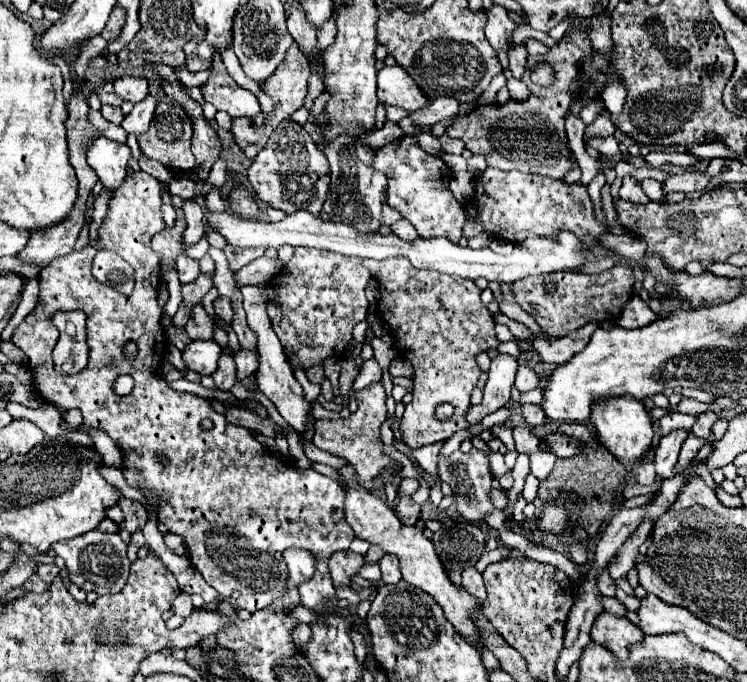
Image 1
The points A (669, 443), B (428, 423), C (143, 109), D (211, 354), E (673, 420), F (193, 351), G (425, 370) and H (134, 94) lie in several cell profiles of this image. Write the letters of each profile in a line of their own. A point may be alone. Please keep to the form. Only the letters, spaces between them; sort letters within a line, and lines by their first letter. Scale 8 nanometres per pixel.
A
B G
C
D F
E
H

